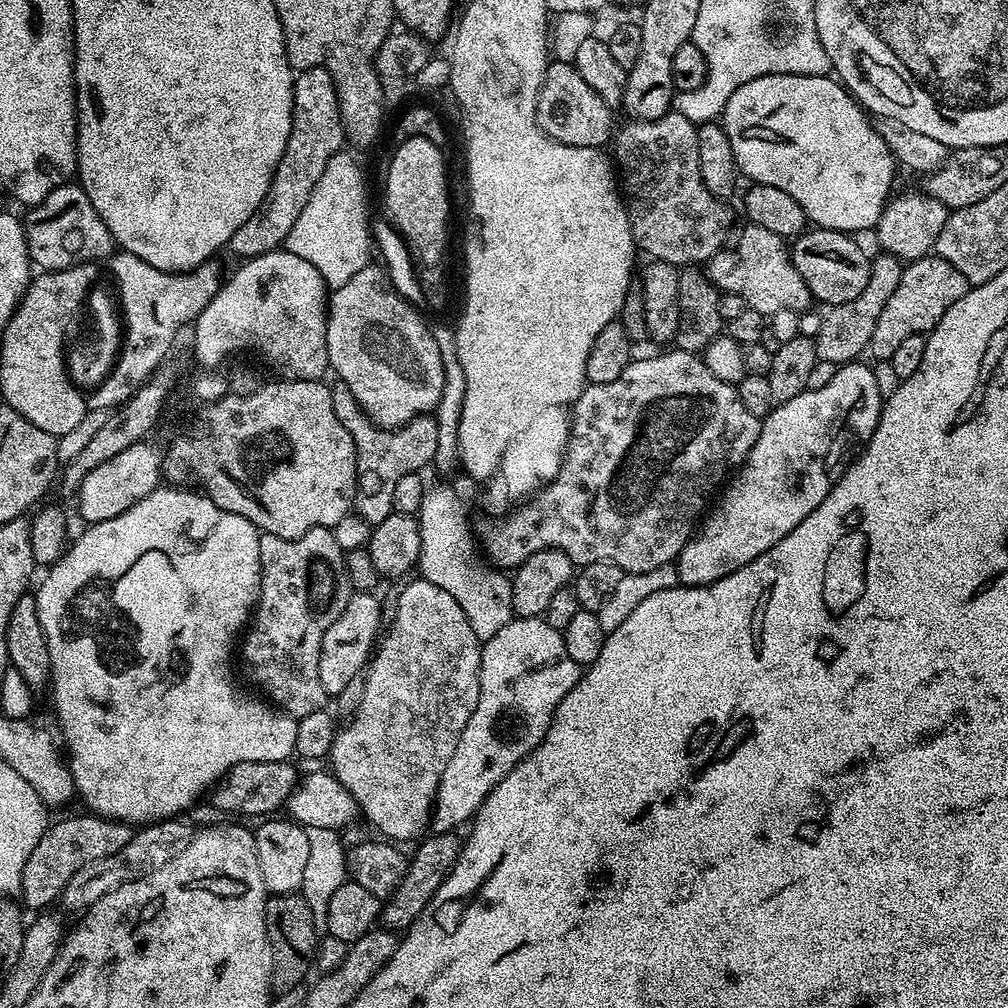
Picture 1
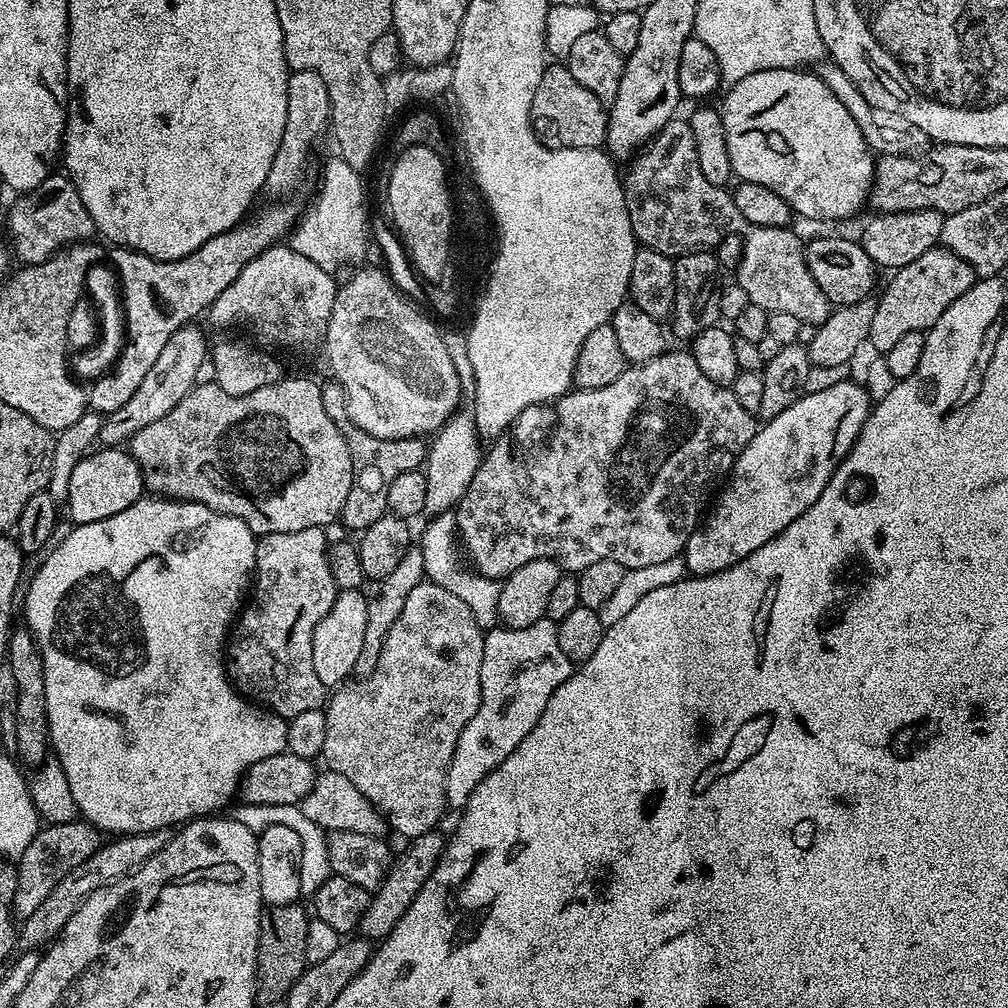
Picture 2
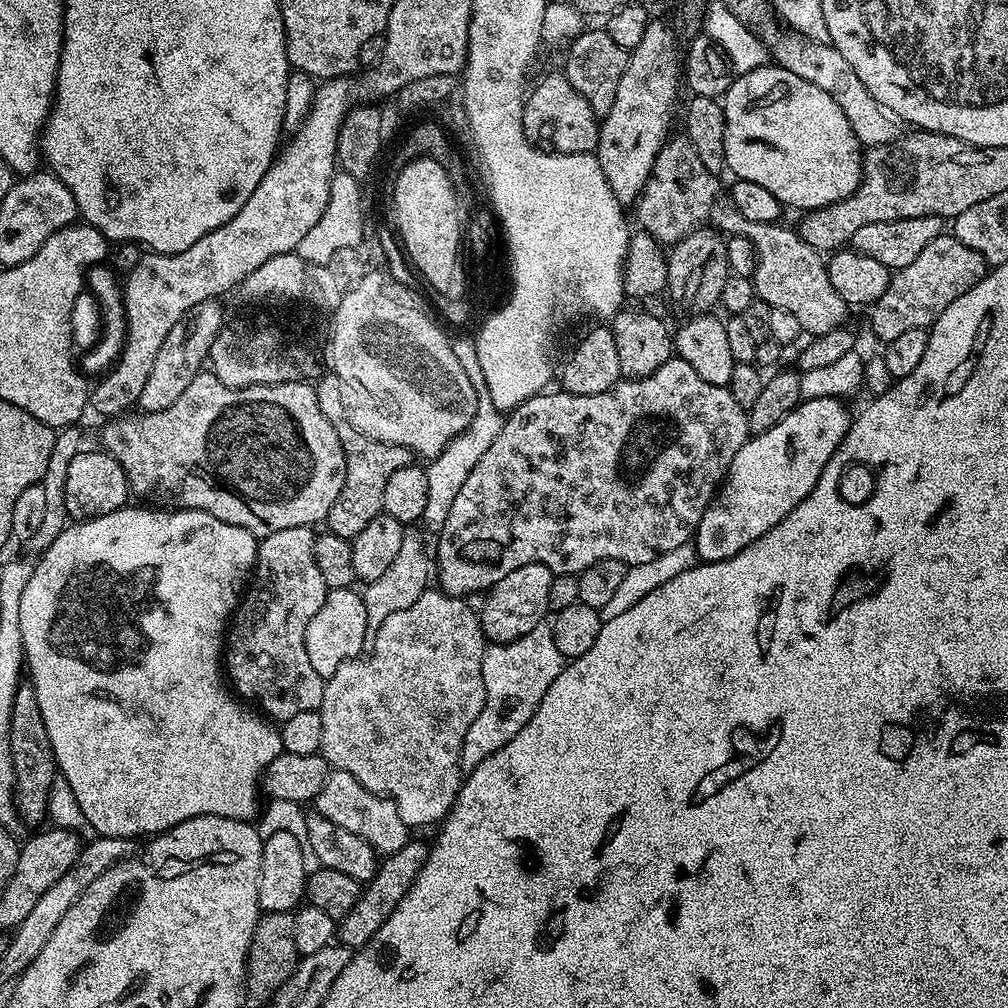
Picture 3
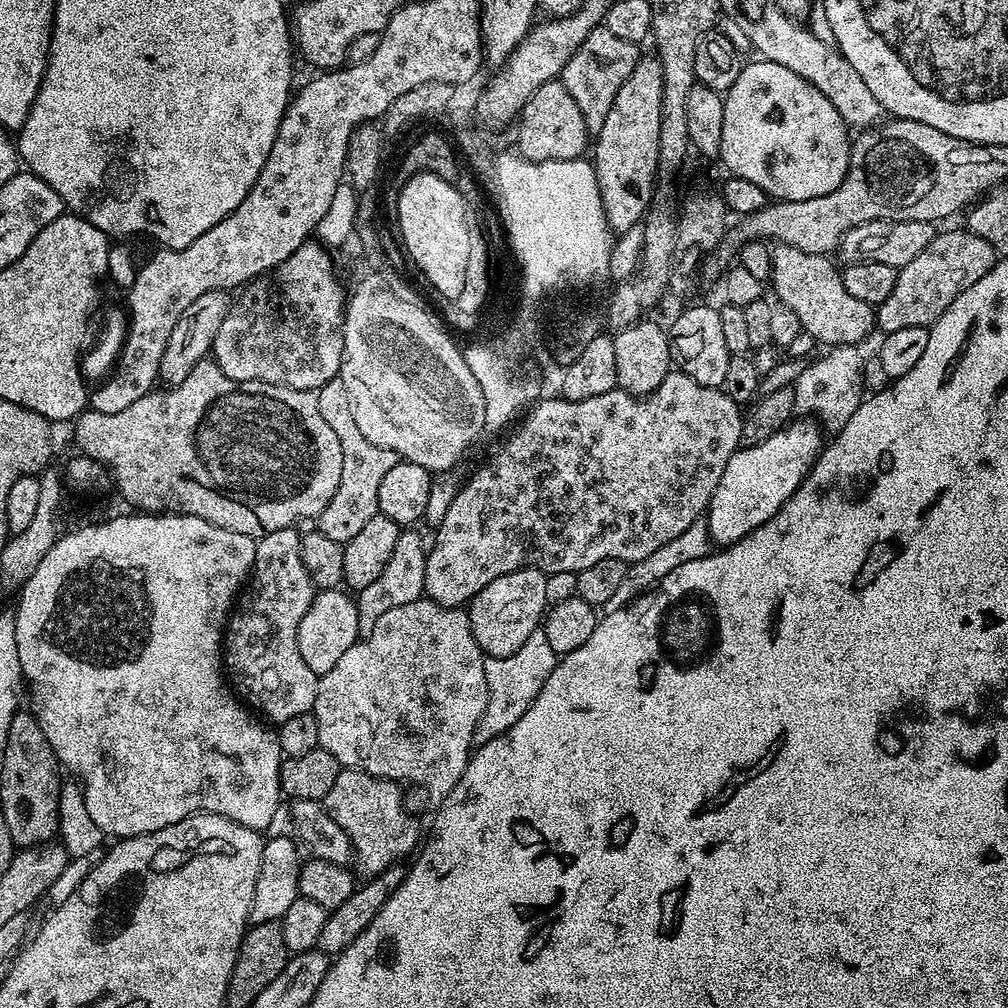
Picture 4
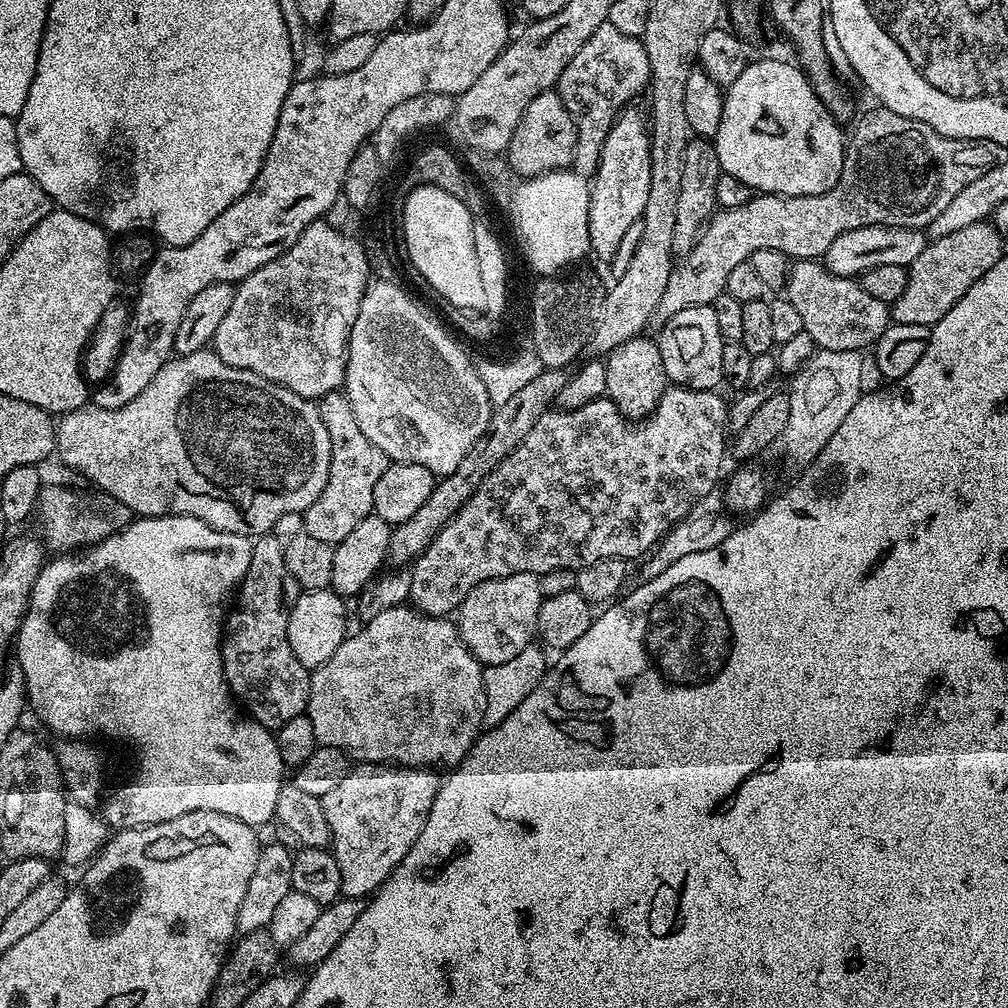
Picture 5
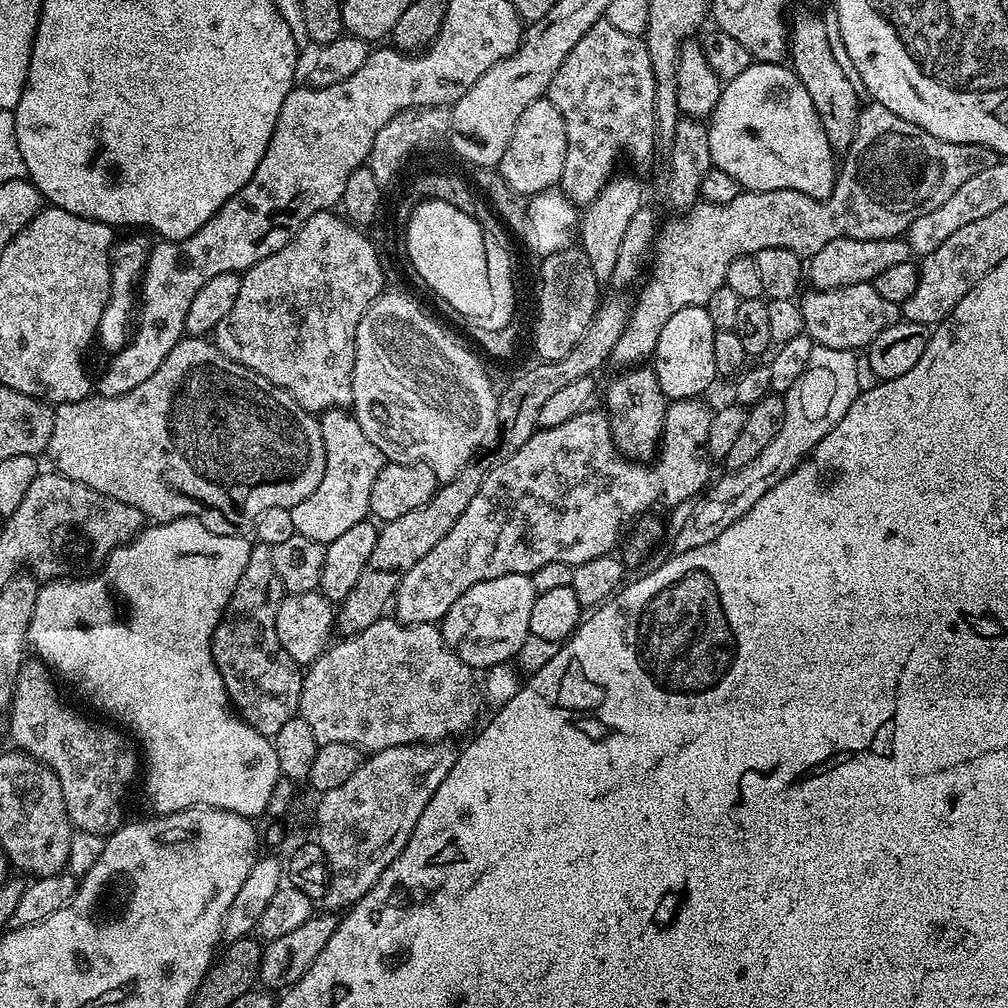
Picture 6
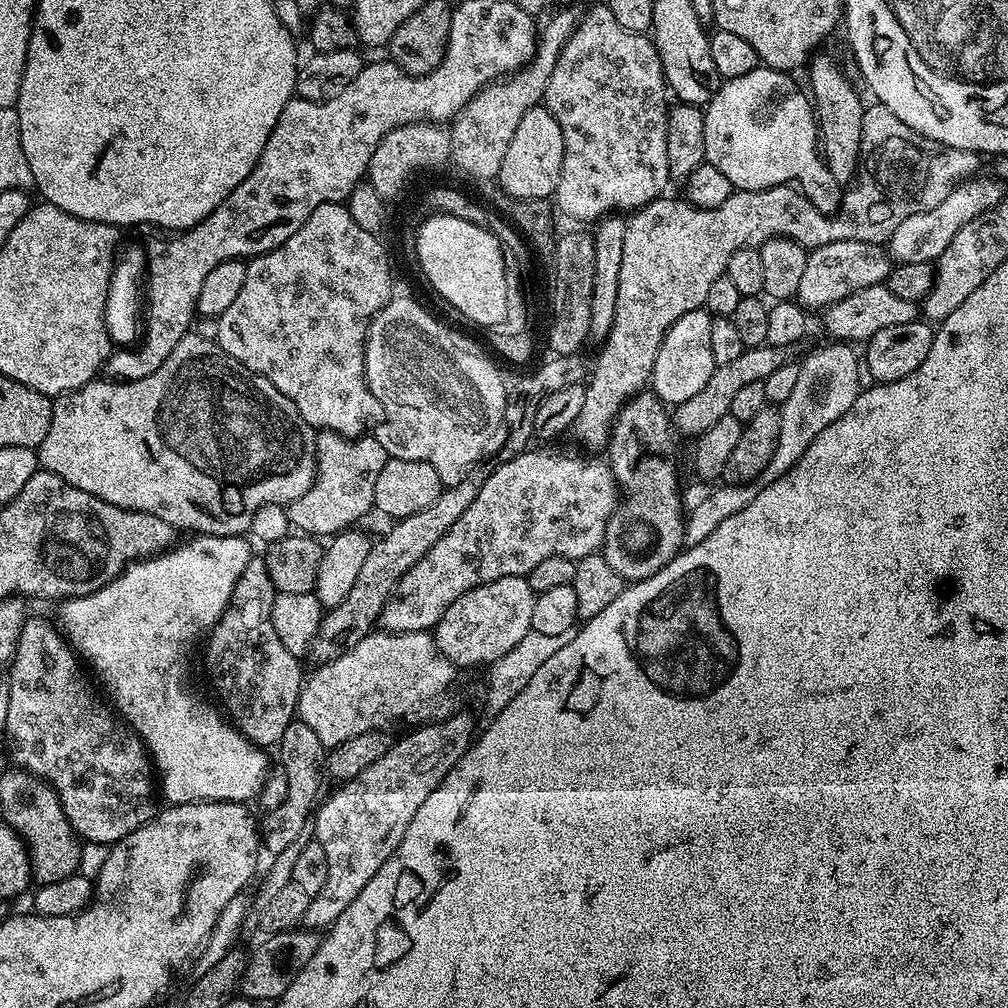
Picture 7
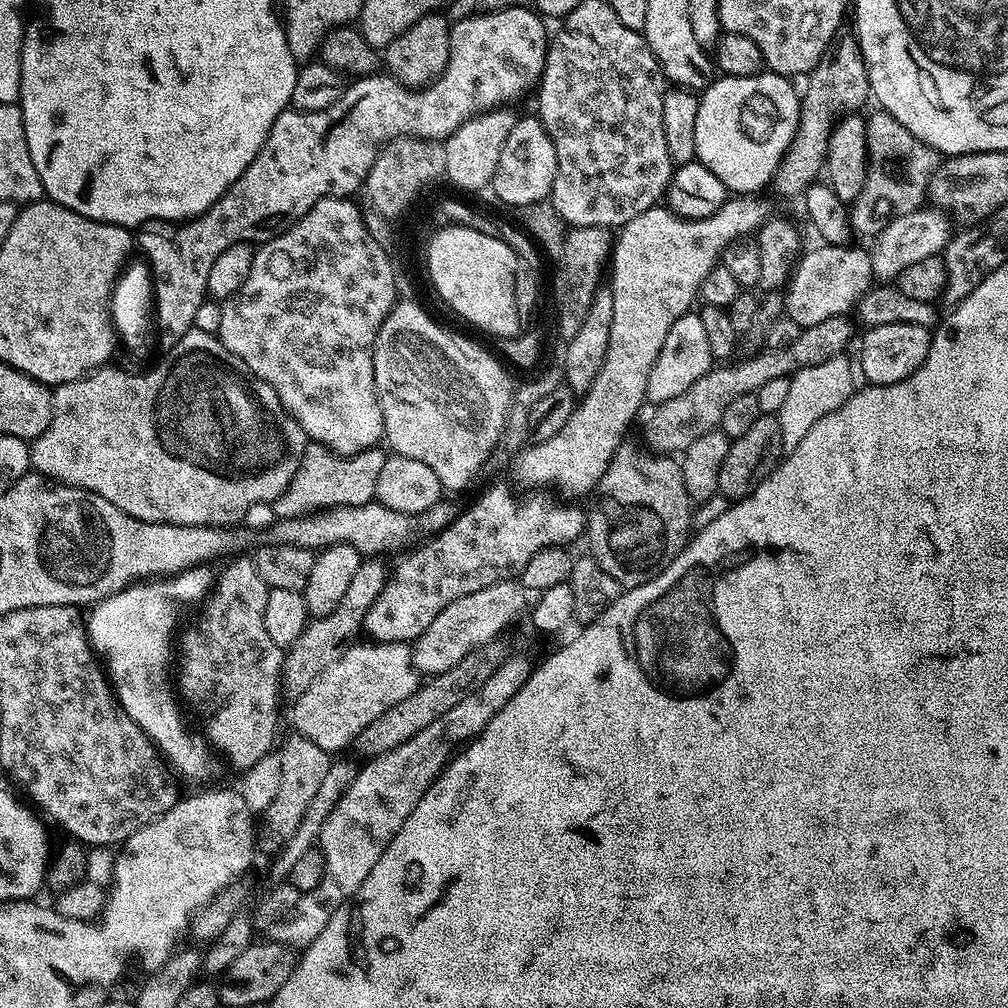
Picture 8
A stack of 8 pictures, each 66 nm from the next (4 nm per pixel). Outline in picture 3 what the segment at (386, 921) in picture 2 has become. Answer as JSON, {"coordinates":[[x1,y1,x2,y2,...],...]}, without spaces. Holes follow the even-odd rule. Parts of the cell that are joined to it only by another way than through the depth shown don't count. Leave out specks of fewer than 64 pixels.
{"coordinates":[[412,838,406,846,402,846,402,850,394,850,394,854,383,857,382,863,377,867,376,877,361,887,360,897,354,904,354,910,350,910,350,914,346,914,338,921,339,943,355,950,361,948,366,942,370,942,374,934,378,934,382,922,386,922,386,918,394,914,398,902,402,902,410,886,414,886,414,878,418,878,422,866,426,866,428,850,427,843,423,844,422,841]]}

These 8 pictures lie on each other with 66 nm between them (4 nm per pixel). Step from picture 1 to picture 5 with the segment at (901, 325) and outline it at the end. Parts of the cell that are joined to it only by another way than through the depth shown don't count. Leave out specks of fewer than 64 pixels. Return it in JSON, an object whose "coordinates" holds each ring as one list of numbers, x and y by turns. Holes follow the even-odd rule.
{"coordinates":[[979,220,970,226,962,226,962,230,954,230,954,234,949,236,929,239,922,254,918,254,918,258,914,258,914,262,907,267,906,290,902,290,902,298,898,298,890,306,891,323,906,326,937,324,952,309,954,302,958,302,958,298,962,298,962,294,966,294,966,290,970,290,970,286,974,286,974,282,978,282,982,274,986,274,986,270,990,270,990,266,994,266,994,262,998,262,1005,255,1006,241,1000,237,1000,231,996,229,995,223,988,220]]}

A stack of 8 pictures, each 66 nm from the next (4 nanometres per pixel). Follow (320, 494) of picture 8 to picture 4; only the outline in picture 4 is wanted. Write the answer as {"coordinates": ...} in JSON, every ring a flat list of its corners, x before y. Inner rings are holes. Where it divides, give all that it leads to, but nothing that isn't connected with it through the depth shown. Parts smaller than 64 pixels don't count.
{"coordinates":[[339,378,326,382,316,392,318,410,322,418,338,434,338,442,342,442,342,476,338,478,338,488,334,490,334,496,320,512,318,517,318,530,326,534,326,538,334,538,334,542,348,544,354,534,362,531,362,526,370,522,370,518,378,515,378,486,391,468,398,462,394,450,386,450,374,446,370,438,358,430,358,422,354,422,354,414,350,410,350,402,346,394,346,386]]}

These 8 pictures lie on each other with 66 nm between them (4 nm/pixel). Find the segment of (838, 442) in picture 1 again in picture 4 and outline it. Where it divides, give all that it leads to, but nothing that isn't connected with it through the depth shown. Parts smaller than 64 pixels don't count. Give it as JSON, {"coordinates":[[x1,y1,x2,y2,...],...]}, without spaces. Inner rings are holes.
{"coordinates":[[796,418,766,438,766,442,737,448,730,462,726,462,726,470,722,470,722,478,708,503,708,538,713,545,727,546,746,538,750,530,762,526,782,510,820,455,820,432,821,425,815,419]]}

